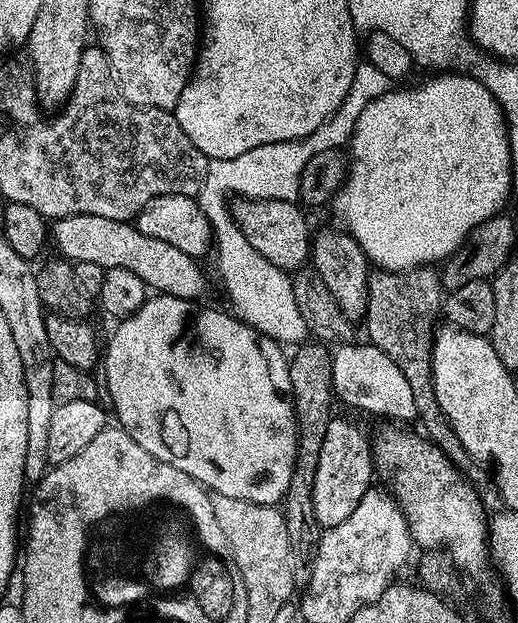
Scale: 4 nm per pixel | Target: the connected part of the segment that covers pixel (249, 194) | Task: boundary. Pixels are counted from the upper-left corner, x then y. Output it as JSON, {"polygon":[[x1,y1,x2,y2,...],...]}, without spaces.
{"polygon":[[366,61,357,62,350,93,346,93,340,108,322,125,318,125,314,133,301,139,258,145,258,149,249,149,238,157,214,159,209,162,198,202,204,216,212,223,216,271,220,274,220,283,224,286,229,301,232,302,231,310,236,318,254,328,261,336,269,335,280,343,299,345,305,342,310,334,298,311,297,302,294,301,289,272,279,271,277,267,270,265,270,261,266,261,266,257,262,257,258,249,254,249,254,245,246,241,242,229,238,229,238,225,232,220,228,195,241,199,277,199,287,203,299,200,300,183,306,163,323,150,343,148,351,140,354,125,358,117,362,117,362,109,366,109,372,99,382,97,387,91,393,90,393,87,394,81,386,77,386,73,374,69,374,65]]}

